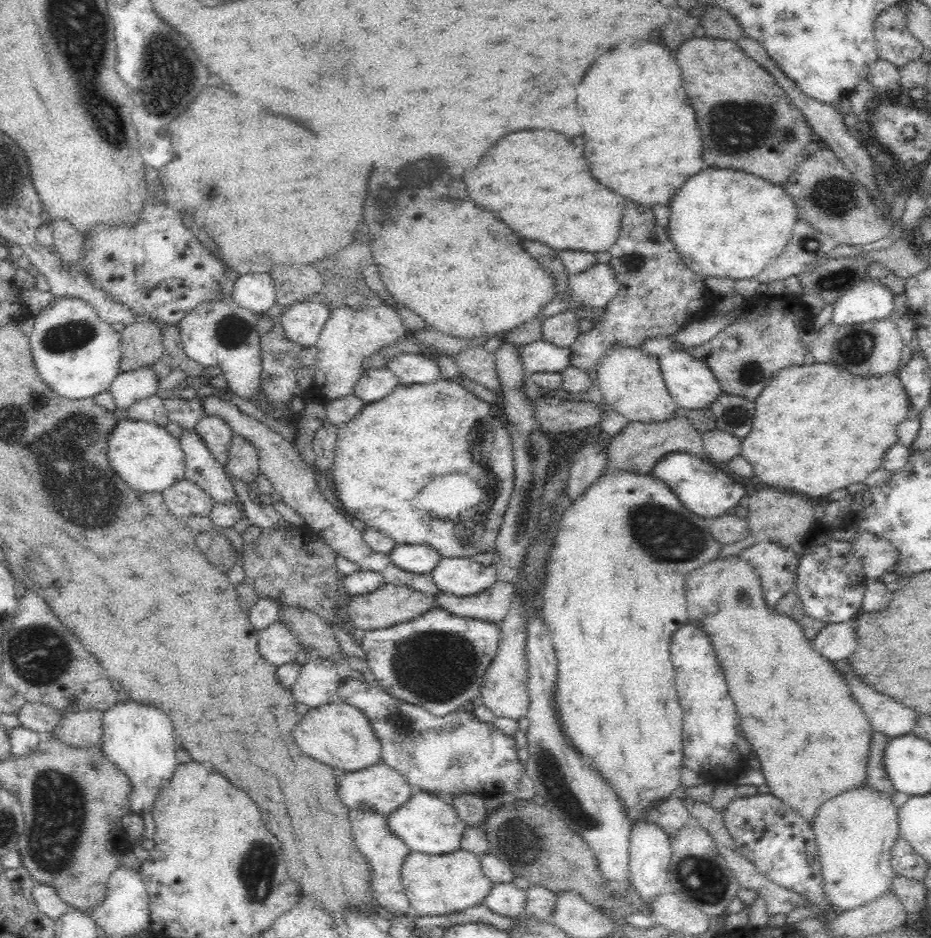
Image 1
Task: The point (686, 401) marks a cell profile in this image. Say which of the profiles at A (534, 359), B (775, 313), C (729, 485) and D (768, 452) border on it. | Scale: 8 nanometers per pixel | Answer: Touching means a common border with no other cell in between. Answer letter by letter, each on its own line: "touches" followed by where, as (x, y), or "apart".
A: apart
B: touches (705, 366)
C: apart
D: apart

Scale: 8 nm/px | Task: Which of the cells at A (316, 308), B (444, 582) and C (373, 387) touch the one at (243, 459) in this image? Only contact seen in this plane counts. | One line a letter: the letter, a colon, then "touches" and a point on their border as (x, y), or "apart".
A: apart
B: apart
C: apart

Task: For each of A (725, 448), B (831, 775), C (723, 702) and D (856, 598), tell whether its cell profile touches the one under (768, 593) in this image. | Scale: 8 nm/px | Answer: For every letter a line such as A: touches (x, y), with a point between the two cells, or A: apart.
A: apart
B: touches (759, 580)
C: apart
D: touches (795, 573)

